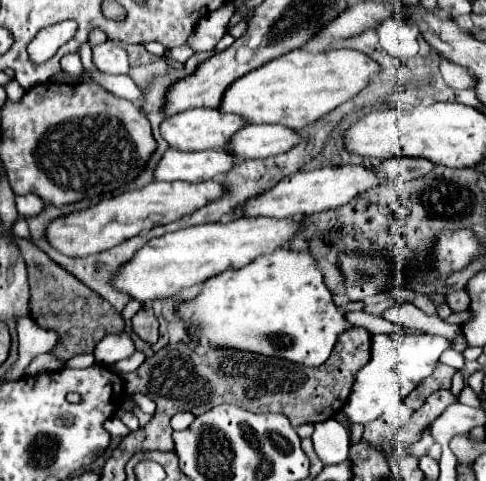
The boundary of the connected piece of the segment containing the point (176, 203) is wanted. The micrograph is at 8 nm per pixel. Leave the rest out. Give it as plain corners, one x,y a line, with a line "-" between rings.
213,179
203,183
153,181
143,189
131,189
113,197
103,197
91,207
53,219
47,227
47,241
53,245
55,251
69,257
97,255
99,251
109,251
139,233
147,233
155,225
167,225
181,219
183,215
191,215
205,203
221,197
223,191
225,187

